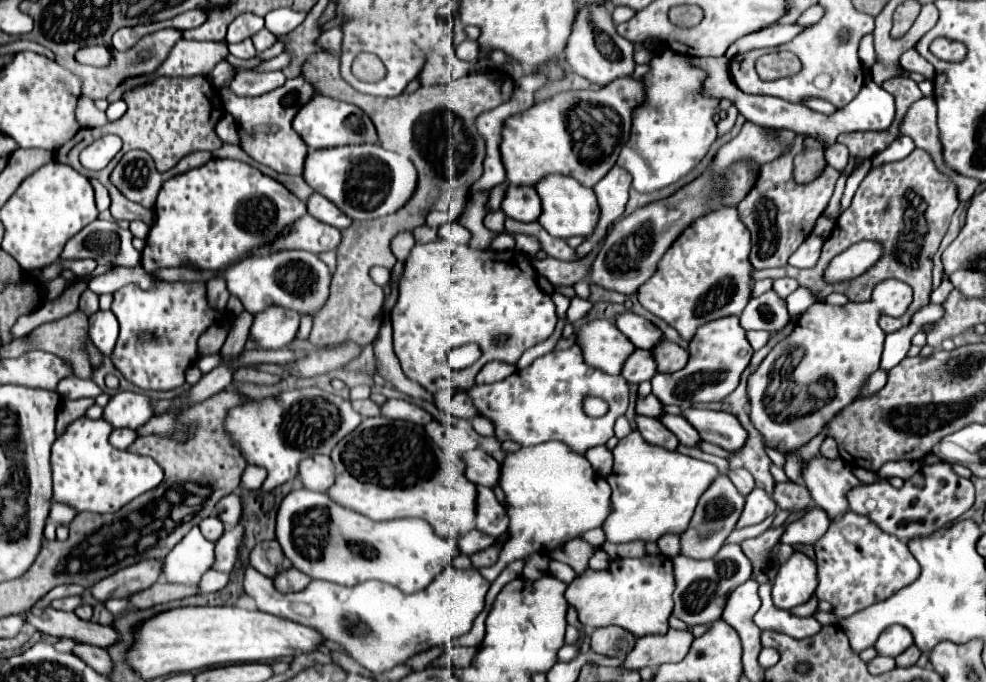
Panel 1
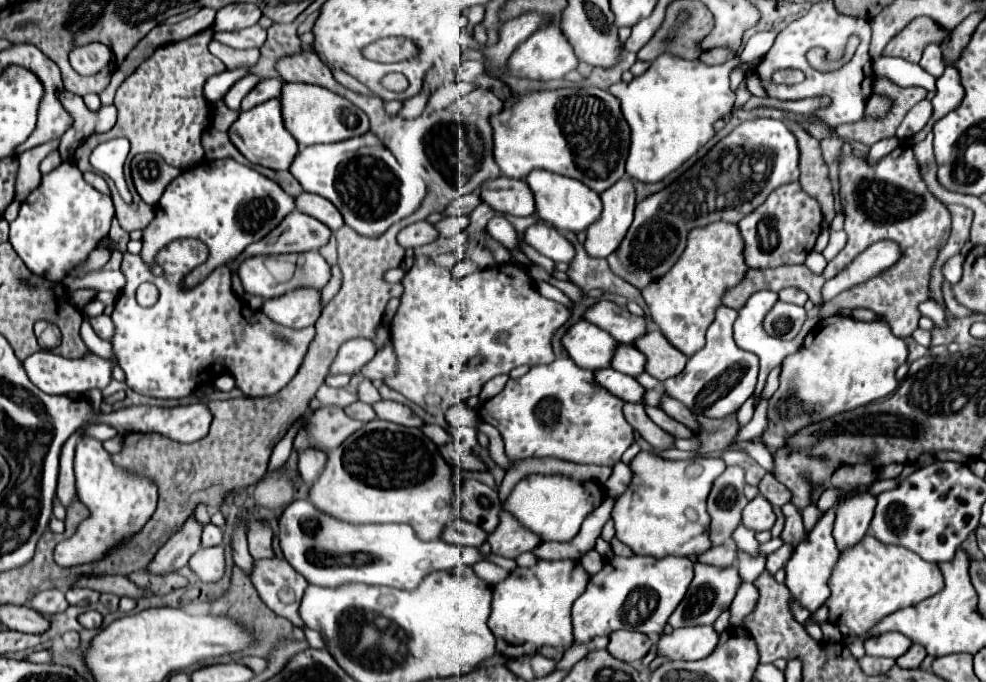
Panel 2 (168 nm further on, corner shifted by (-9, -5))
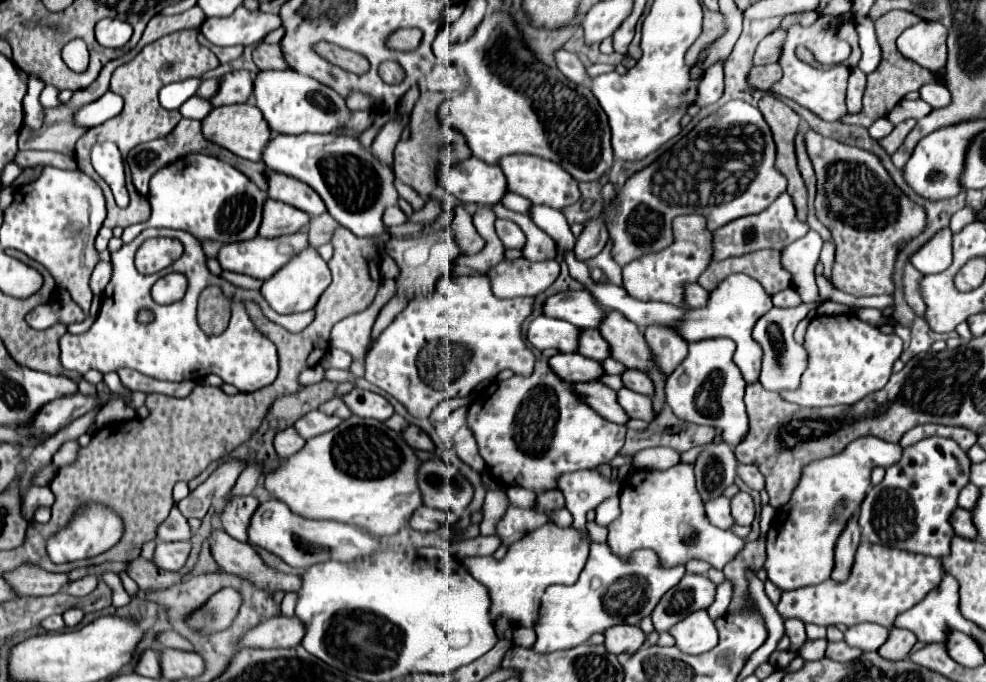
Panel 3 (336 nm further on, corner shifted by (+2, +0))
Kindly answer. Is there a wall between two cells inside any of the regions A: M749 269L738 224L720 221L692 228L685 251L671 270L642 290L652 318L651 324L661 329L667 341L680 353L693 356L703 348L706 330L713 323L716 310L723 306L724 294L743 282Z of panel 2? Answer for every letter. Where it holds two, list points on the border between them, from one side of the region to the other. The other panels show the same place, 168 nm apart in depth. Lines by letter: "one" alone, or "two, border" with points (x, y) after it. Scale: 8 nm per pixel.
A: one

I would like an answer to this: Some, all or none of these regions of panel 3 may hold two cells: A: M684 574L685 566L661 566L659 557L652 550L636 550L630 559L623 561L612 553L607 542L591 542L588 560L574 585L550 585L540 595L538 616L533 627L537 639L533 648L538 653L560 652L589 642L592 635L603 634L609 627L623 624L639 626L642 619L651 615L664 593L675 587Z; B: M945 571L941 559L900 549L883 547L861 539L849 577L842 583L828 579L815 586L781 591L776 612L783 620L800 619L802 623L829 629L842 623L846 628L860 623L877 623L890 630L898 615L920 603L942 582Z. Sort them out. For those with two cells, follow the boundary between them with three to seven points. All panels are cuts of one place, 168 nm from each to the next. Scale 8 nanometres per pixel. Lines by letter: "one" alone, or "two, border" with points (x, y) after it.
A: one
B: one

